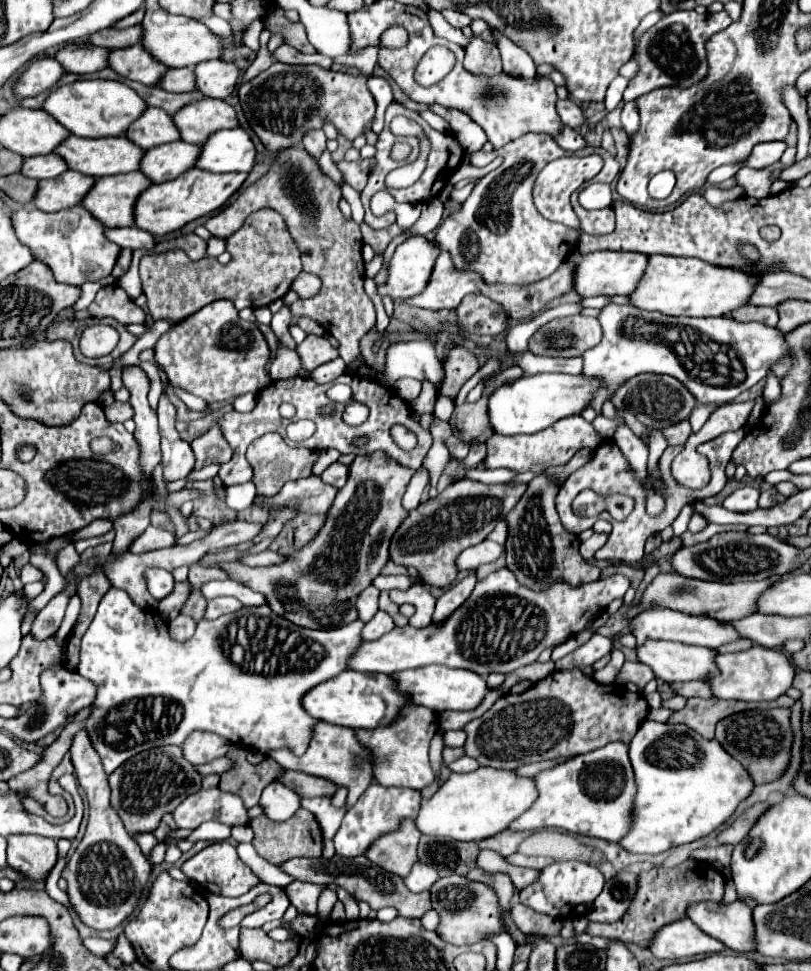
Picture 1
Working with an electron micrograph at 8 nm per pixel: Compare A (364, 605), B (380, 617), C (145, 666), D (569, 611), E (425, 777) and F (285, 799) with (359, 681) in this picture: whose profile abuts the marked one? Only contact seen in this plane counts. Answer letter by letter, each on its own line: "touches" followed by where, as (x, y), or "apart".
A: apart
B: apart
C: touches (313, 688)
D: touches (370, 672)
E: touches (386, 725)
F: apart

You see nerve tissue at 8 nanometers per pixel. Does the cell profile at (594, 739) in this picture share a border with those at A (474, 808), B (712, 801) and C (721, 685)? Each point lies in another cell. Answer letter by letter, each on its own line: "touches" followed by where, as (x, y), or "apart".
A: touches (497, 768)
B: touches (636, 732)
C: apart

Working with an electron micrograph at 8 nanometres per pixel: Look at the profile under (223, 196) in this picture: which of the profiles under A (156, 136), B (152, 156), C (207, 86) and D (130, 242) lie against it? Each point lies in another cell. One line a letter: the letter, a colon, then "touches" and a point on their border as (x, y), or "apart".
A: apart
B: touches (175, 177)
C: apart
D: touches (144, 229)

